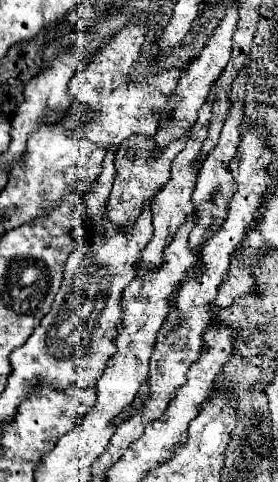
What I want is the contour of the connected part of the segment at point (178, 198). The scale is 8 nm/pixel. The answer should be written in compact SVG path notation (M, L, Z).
M198 119L196 125L192 127L192 133L190 133L190 139L186 141L186 147L174 157L172 161L172 175L170 175L170 181L162 187L162 191L154 197L152 201L152 223L154 223L154 235L150 239L150 243L146 245L144 253L140 255L140 261L138 261L138 267L158 267L160 261L162 261L162 251L164 251L164 245L172 239L174 231L178 229L178 225L182 225L186 221L186 217L192 213L194 205L192 205L192 193L194 193L194 187L196 187L196 181L198 181L198 155L200 155L200 149L206 141L206 135L208 135L208 125L210 121L208 119Z

